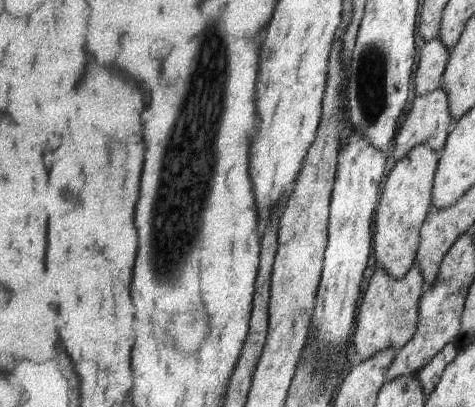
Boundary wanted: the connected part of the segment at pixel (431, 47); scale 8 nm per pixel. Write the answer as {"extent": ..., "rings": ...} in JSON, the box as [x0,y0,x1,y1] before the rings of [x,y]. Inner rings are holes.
{"extent":[413,38,448,97],"rings":[[[438,38],[422,43],[413,82],[415,97],[432,93],[441,86],[448,55]]]}

